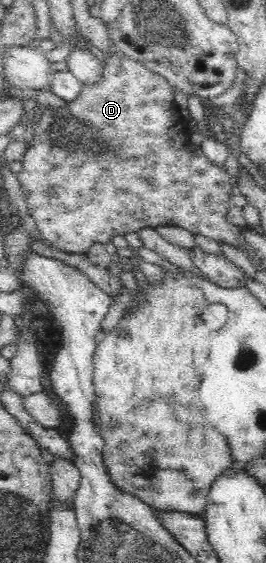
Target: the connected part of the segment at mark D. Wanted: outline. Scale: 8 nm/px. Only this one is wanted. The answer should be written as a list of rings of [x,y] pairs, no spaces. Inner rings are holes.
[[[119,50],[114,55],[108,55],[106,64],[103,67],[103,77],[98,83],[83,84],[80,95],[76,101],[71,101],[68,107],[58,109],[48,109],[44,113],[44,117],[40,119],[39,124],[34,130],[31,144],[27,147],[23,157],[22,171],[17,175],[21,189],[26,197],[28,214],[34,219],[36,229],[44,241],[50,242],[54,248],[58,248],[68,253],[88,253],[94,243],[108,244],[116,236],[122,236],[128,231],[138,231],[144,227],[154,228],[157,225],[174,225],[174,227],[182,227],[191,231],[192,234],[200,234],[208,239],[216,239],[216,241],[224,241],[230,243],[238,249],[240,247],[240,229],[231,222],[224,219],[226,211],[231,208],[232,201],[232,185],[230,185],[230,177],[226,175],[224,169],[216,166],[215,163],[208,162],[208,158],[204,156],[201,147],[196,147],[188,141],[186,137],[187,123],[180,123],[181,112],[179,106],[174,99],[174,89],[168,85],[164,76],[156,74],[148,67],[144,66],[138,60],[125,56]]]

